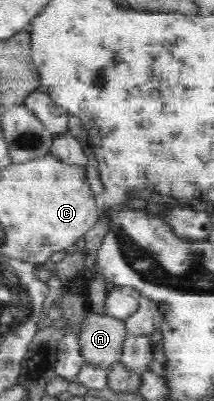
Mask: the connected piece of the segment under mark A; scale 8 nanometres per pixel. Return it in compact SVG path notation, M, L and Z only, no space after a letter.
M89 310L77 322L79 352L87 365L107 368L119 363L126 337L122 320Z

